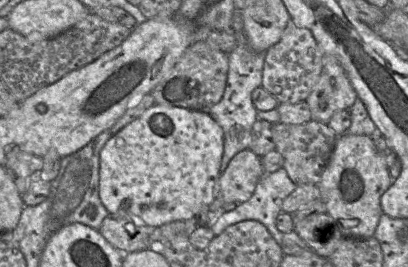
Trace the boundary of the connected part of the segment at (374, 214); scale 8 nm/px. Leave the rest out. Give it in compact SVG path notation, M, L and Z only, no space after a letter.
M345 133L338 136L318 185L327 213L337 221L342 235L365 239L374 236L383 213L381 196L392 183L389 168L372 137Z

